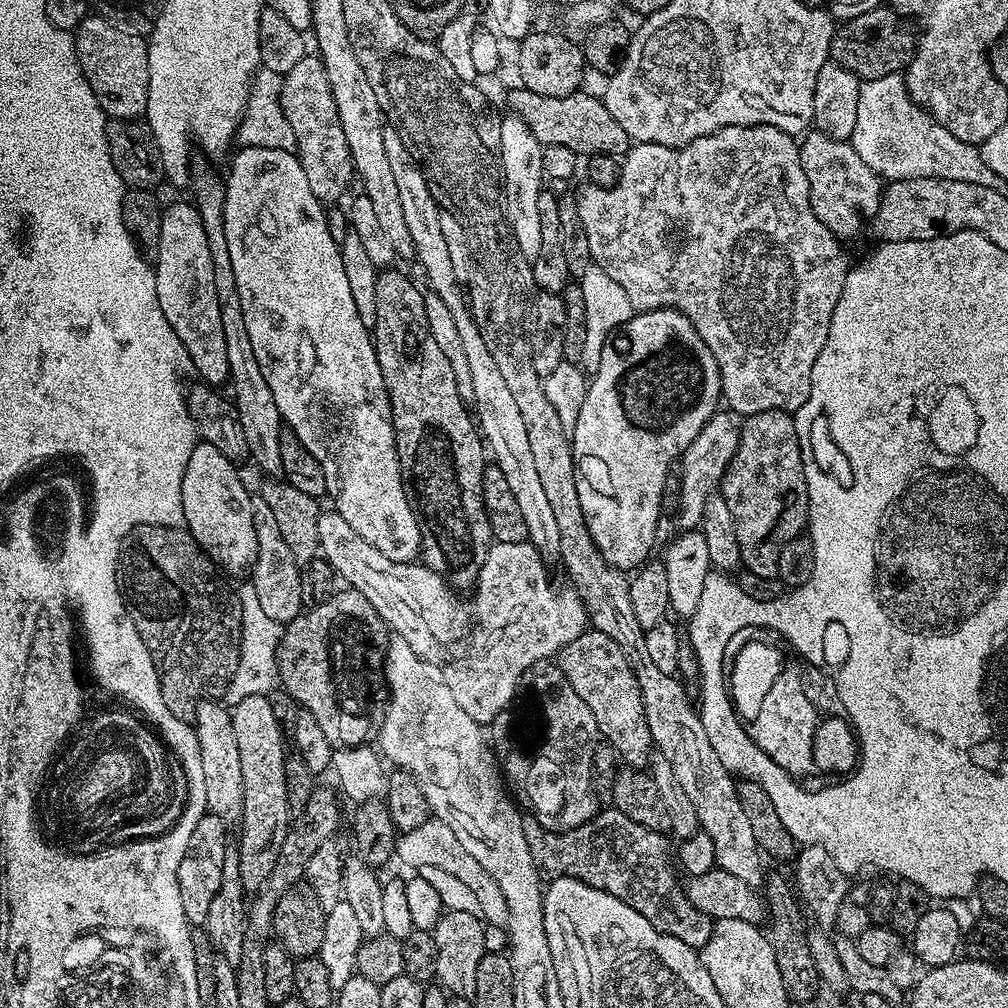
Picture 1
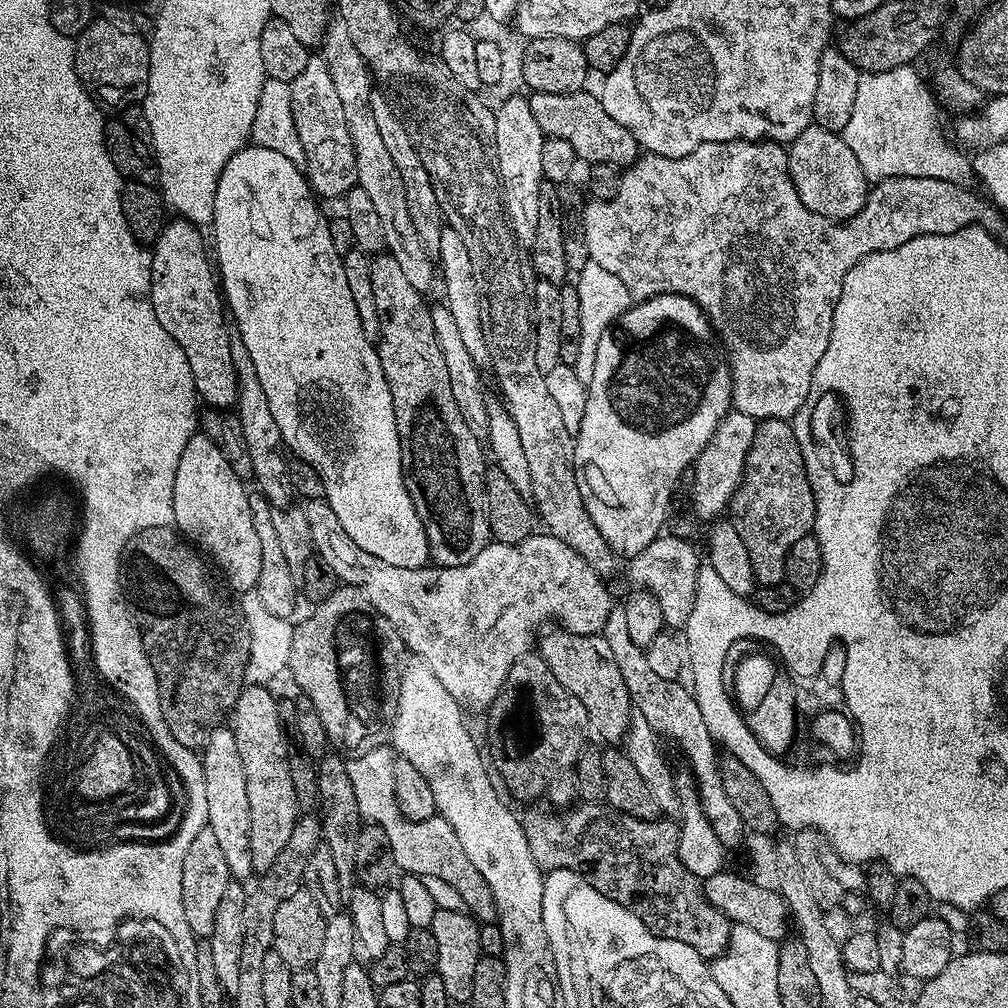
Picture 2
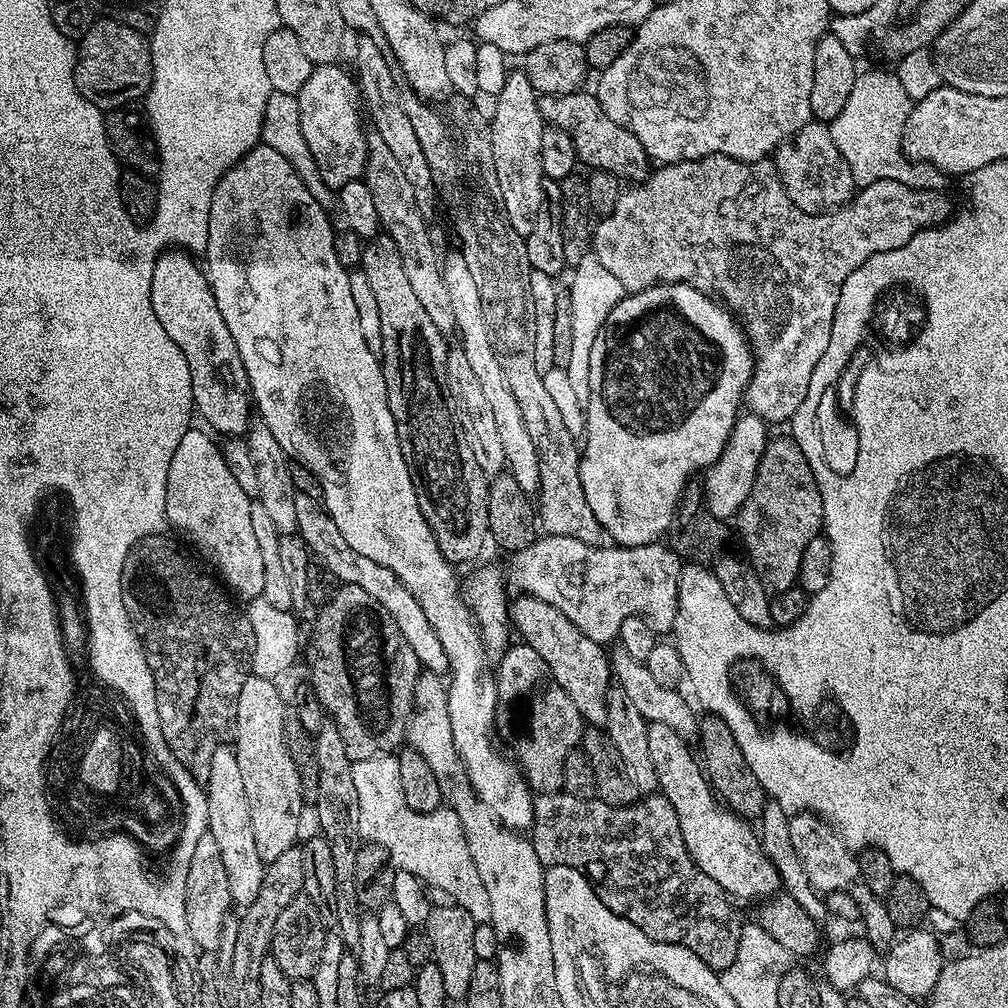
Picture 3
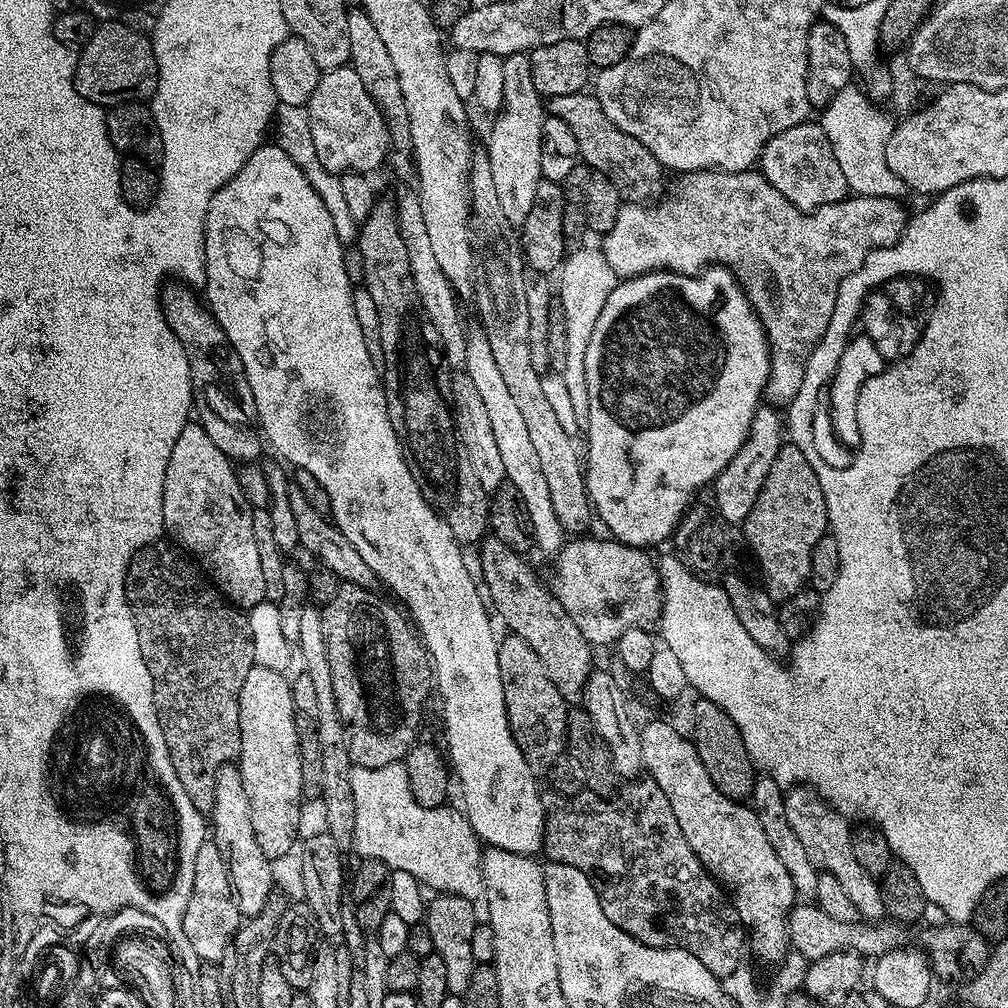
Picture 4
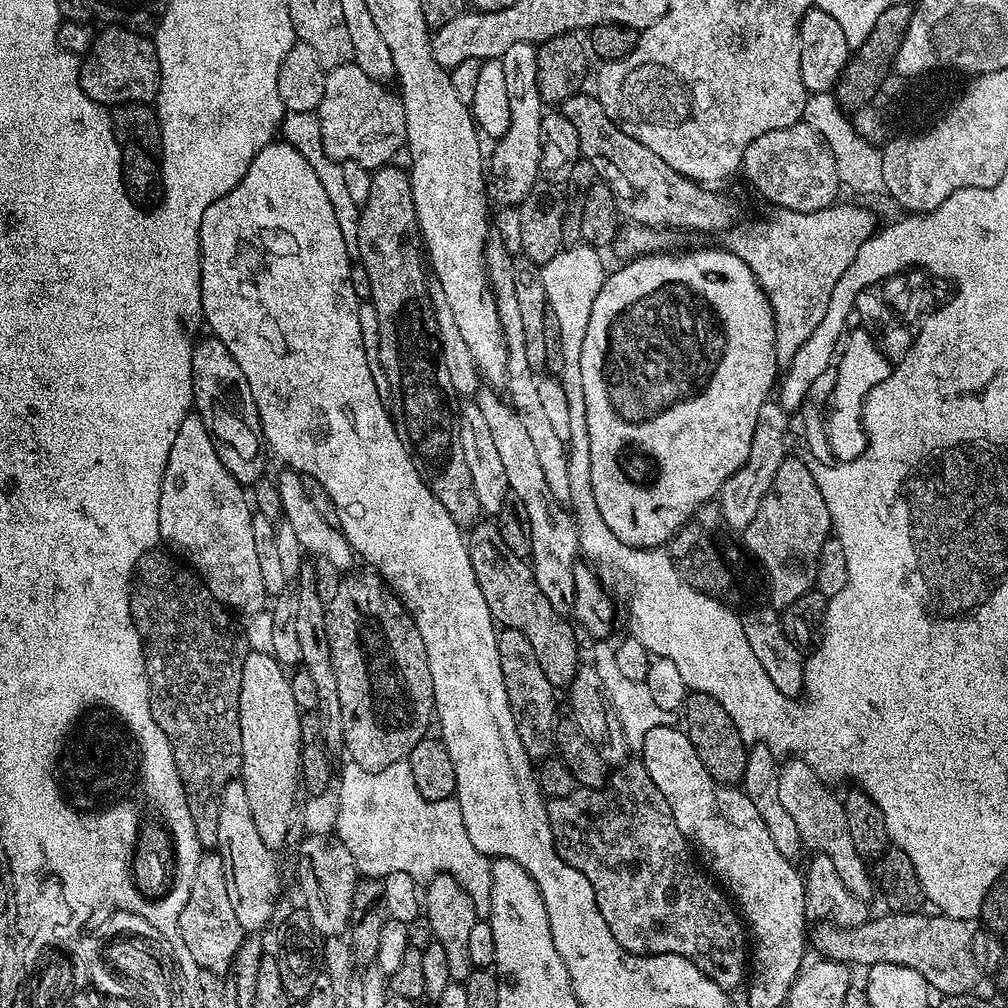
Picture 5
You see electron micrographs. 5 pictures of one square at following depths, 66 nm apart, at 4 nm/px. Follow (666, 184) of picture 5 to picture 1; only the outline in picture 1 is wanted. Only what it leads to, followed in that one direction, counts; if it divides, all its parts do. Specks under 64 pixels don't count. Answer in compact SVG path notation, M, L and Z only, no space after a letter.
M516 86L508 96L507 111L522 118L530 134L534 134L540 144L566 146L580 158L598 154L620 158L630 147L626 130L622 130L622 126L618 126L618 121L614 119L614 114L606 110L603 99L599 95L591 96L587 90L575 92L566 98L550 98L546 94L534 94L529 88Z

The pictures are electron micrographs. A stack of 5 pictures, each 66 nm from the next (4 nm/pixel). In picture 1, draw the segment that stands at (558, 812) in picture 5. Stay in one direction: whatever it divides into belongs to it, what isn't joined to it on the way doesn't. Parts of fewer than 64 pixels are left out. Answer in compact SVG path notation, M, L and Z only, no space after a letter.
M615 806L604 809L597 811L596 815L582 826L565 832L551 832L541 826L536 816L522 815L526 846L530 846L530 858L534 858L536 869L548 878L569 876L598 890L606 890L606 894L614 894L618 902L626 902L626 906L638 910L638 914L642 914L642 918L646 918L646 922L650 922L650 926L654 926L662 934L670 934L678 938L678 942L686 942L686 946L691 948L704 948L712 937L714 922L709 916L702 914L702 910L698 910L698 906L694 906L694 902L690 902L684 893L684 884L676 877L677 869L674 867L673 857L672 860L668 857L669 837L662 832L646 830L646 826L634 822L623 810Z

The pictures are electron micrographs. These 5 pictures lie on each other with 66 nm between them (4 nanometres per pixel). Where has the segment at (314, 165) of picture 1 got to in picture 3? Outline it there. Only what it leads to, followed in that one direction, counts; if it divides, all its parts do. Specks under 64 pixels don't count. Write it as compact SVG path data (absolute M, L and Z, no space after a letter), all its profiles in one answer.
M339 63L315 65L302 90L296 93L302 135L317 163L318 174L333 190L361 179L368 157L366 128L360 125L362 108L358 103L358 88L353 77L340 67Z

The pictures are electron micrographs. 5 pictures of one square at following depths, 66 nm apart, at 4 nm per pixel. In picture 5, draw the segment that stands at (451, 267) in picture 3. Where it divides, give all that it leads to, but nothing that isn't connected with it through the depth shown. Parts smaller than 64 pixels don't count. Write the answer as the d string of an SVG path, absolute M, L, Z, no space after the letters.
M481 387L474 402L478 410L482 410L482 418L486 418L486 423L490 426L490 438L494 438L502 466L506 470L508 491L515 499L516 496L520 499L519 507L528 522L532 573L538 582L538 588L542 590L542 594L546 594L550 606L554 606L554 610L561 614L571 613L576 602L574 570L581 555L576 522L571 511L550 492L550 485L546 483L542 466L538 462L538 453L522 426L520 416L505 401L504 405L488 388L491 387Z

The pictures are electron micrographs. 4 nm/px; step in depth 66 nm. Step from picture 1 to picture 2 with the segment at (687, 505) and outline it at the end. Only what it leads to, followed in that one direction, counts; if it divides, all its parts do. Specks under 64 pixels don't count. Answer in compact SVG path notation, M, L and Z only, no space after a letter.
M729 410L722 419L720 425L714 430L710 442L698 454L696 463L690 469L690 480L692 476L692 508L696 512L716 512L712 514L724 514L729 511L732 496L738 490L738 486L744 477L746 466L746 454L750 454L750 446L754 442L757 420L750 414L742 414L735 410Z

